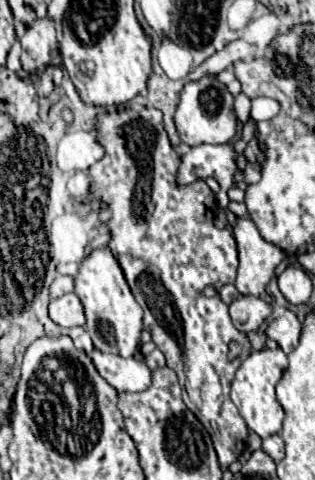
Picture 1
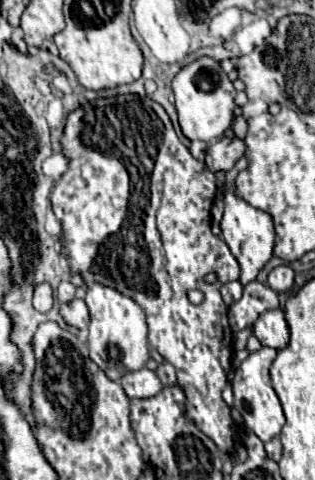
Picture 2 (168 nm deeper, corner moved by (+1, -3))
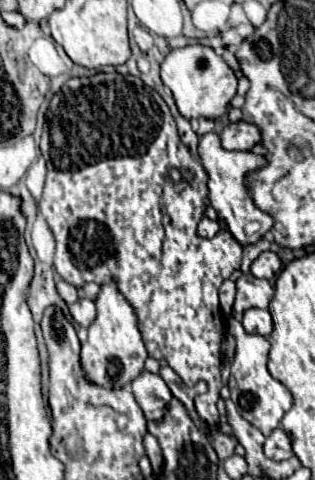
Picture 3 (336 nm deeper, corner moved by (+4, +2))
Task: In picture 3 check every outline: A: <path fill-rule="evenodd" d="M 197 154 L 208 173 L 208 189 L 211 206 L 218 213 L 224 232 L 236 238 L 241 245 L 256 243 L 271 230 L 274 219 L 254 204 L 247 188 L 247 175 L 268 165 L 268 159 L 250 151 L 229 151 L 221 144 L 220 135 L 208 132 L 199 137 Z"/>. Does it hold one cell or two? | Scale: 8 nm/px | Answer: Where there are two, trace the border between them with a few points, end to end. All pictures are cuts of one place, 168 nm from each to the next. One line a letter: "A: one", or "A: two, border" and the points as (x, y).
A: one

